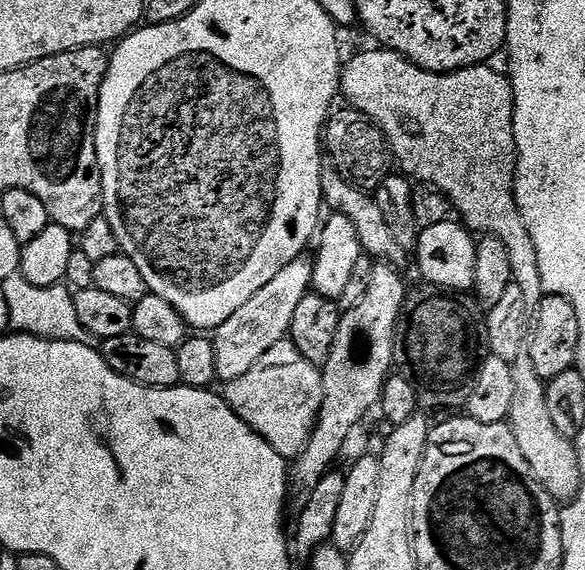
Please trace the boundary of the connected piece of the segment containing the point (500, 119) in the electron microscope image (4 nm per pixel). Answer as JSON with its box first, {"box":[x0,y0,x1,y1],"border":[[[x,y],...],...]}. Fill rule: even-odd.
{"box":[340,47,543,291],"border":[[[373,47],[366,53],[357,53],[344,62],[341,71],[340,92],[350,106],[366,113],[385,132],[392,156],[402,165],[404,172],[414,182],[433,185],[447,195],[466,229],[477,235],[488,235],[503,239],[507,255],[511,255],[513,284],[527,291],[543,290],[543,279],[539,279],[539,255],[519,215],[513,184],[517,178],[517,148],[513,126],[513,82],[504,72],[492,69],[492,64],[472,65],[457,69],[453,73],[429,73],[412,65],[391,49]]]}

